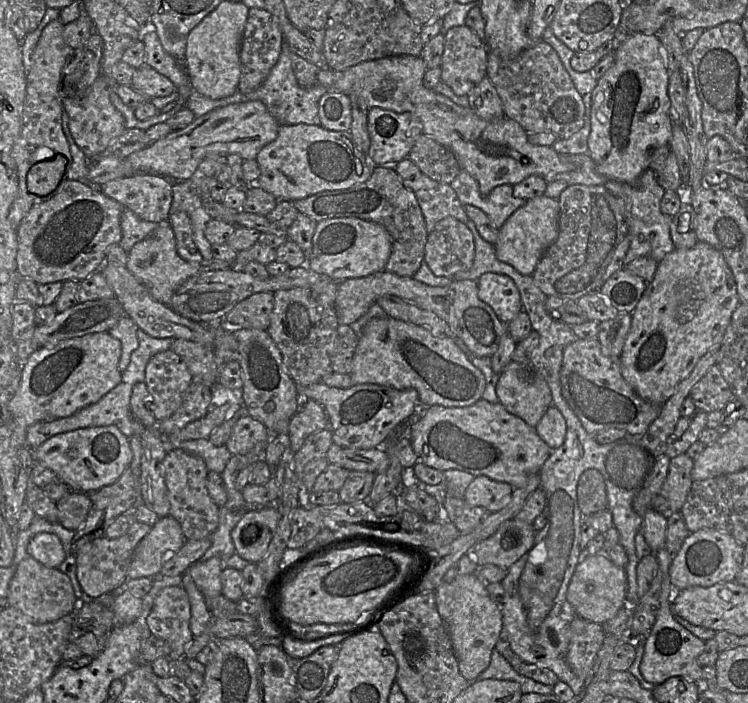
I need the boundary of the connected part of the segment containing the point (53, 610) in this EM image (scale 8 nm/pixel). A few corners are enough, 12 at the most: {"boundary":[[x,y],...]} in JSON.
{"boundary":[[22,560],[8,605],[36,624],[55,622],[79,603],[58,568]]}

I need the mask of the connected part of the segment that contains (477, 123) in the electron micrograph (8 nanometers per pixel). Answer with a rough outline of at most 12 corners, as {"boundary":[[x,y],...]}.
{"boundary":[[417,56],[320,68],[318,84],[410,112],[486,197],[575,165],[423,85]]}

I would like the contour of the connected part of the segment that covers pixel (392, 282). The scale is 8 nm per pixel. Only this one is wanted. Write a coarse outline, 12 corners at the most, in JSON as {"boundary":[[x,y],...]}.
{"boundary":[[386,270],[338,282],[351,325],[382,296],[433,312],[479,357],[508,334],[474,280],[428,286]]}

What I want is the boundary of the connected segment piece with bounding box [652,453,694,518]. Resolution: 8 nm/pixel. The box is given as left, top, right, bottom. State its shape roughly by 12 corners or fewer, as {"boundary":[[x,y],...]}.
{"boundary":[[671,458],[652,509],[668,518],[683,507],[694,460]]}

